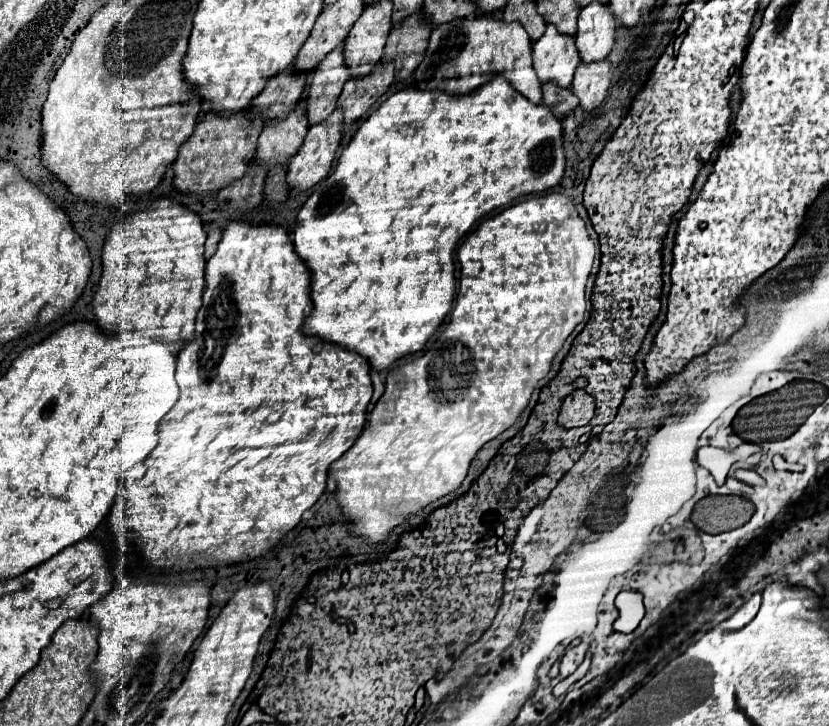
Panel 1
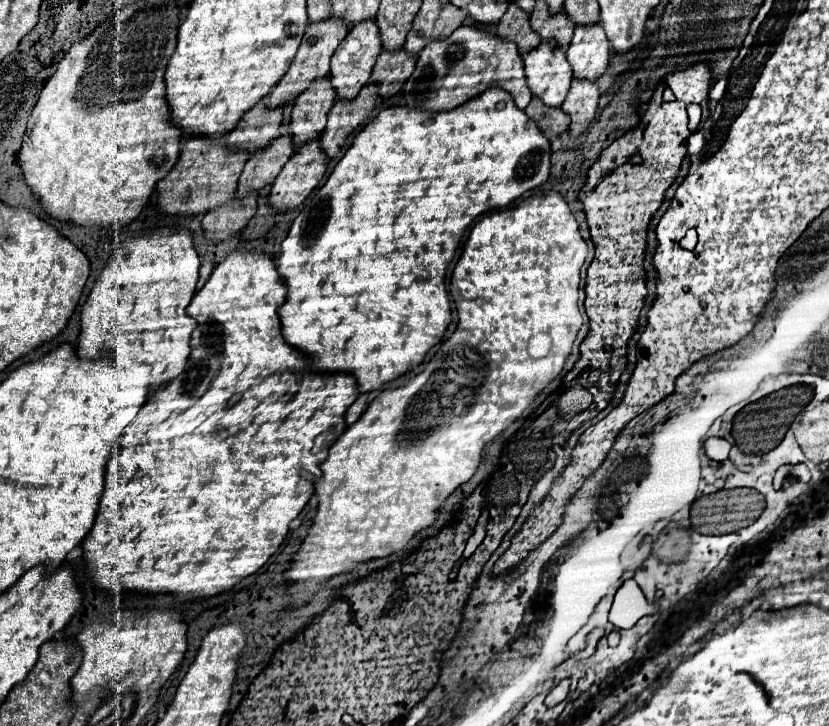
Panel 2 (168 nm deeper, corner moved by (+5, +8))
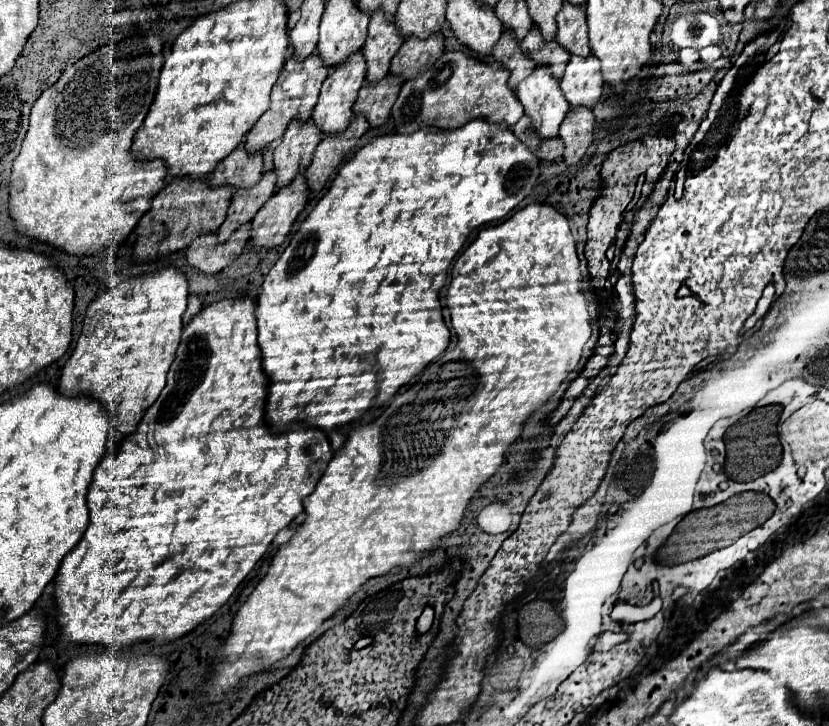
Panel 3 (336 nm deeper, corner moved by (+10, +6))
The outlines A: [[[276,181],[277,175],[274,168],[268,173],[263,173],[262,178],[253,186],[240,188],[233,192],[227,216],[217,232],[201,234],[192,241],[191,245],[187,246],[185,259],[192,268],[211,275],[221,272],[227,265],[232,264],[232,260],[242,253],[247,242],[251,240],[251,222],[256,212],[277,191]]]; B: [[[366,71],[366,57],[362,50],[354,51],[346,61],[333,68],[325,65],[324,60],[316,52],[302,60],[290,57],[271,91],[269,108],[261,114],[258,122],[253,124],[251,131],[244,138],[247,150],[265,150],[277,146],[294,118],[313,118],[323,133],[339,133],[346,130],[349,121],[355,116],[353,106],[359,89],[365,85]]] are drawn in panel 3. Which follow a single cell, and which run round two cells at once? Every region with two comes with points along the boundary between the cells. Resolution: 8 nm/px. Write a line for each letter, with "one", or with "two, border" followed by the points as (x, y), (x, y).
A: two, border (250, 222), (244, 221), (222, 241), (216, 238), (217, 232)
B: two, border (331, 68), (321, 84), (318, 98), (310, 115), (311, 117)

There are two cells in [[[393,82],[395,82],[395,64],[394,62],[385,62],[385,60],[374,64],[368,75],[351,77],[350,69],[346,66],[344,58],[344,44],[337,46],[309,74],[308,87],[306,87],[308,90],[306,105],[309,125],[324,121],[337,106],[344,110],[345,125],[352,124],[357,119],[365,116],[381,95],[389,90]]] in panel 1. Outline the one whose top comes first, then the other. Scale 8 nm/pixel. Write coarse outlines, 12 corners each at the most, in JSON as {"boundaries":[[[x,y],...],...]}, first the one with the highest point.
{"boundaries":[[[344,44],[309,74],[309,125],[334,111],[350,69]],[[395,64],[348,79],[337,102],[345,125],[365,116],[395,82]]]}

